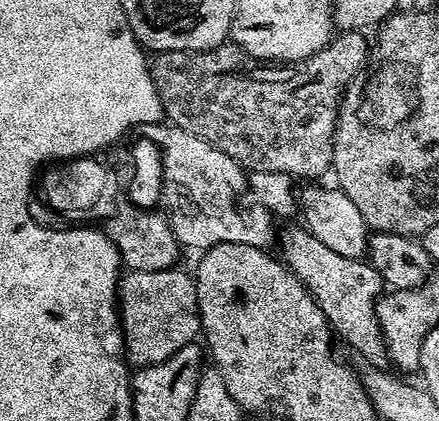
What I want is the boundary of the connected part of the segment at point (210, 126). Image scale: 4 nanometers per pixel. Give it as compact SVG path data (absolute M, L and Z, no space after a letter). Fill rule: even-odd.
M359 30L340 31L309 58L282 66L261 66L257 75L249 77L230 70L231 60L223 48L209 52L161 52L150 61L149 67L163 115L174 127L217 146L217 150L229 154L229 158L251 172L277 170L302 181L332 171L335 123L343 93L367 60L367 40L363 36L366 35Z

